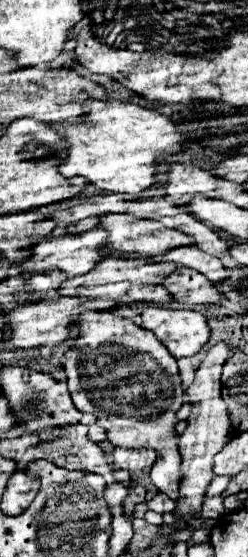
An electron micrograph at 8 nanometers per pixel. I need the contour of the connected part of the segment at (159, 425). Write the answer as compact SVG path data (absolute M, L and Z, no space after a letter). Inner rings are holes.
M170 418L170 420L154 420L146 426L140 426L140 428L118 428L118 430L108 430L106 432L106 440L116 446L116 448L126 448L126 450L132 450L132 448L152 448L156 450L156 462L152 466L152 482L154 486L168 494L168 498L176 500L178 498L178 484L180 484L180 464L182 464L182 456L180 456L180 434L176 432L176 418Z

